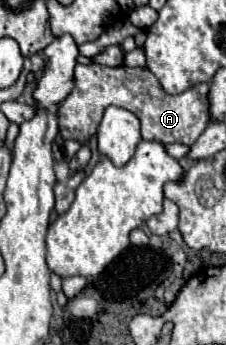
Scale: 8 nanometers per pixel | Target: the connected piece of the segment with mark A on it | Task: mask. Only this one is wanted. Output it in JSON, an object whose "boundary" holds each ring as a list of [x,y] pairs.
{"boundary":[[[77,64],[75,70],[79,70],[79,80],[75,82],[75,90],[67,96],[67,100],[59,108],[59,131],[63,140],[77,140],[79,144],[85,144],[91,136],[95,136],[103,110],[109,104],[133,112],[141,122],[143,140],[151,140],[159,144],[179,142],[191,146],[191,142],[195,142],[199,134],[205,130],[205,126],[209,124],[207,110],[203,110],[205,106],[203,84],[191,86],[181,94],[167,94],[157,82],[155,74],[149,72],[147,68],[127,68],[127,66],[109,68],[101,64],[91,64],[91,66]]]}

